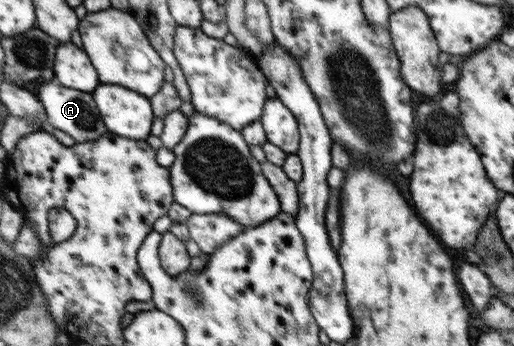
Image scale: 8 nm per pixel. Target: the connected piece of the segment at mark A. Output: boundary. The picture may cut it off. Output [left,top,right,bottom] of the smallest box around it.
[37,80,108,142]

